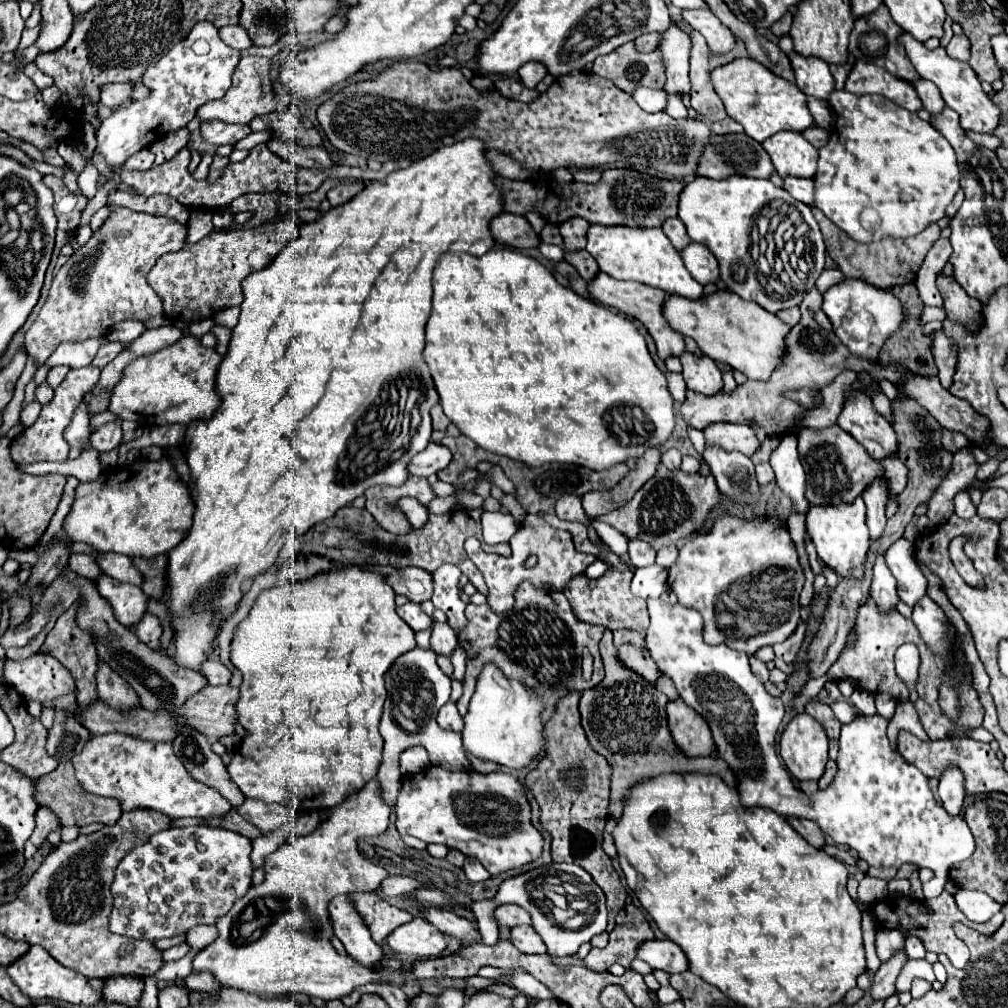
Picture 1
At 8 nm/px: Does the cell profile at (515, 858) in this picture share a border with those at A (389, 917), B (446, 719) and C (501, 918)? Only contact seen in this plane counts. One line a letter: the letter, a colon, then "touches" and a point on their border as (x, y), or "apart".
A: apart
B: apart
C: apart

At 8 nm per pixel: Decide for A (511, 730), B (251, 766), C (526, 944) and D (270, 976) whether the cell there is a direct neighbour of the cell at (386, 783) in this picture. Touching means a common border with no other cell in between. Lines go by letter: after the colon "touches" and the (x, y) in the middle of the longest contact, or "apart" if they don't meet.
A: touches (462, 743)
B: touches (382, 708)
C: apart
D: touches (382, 798)

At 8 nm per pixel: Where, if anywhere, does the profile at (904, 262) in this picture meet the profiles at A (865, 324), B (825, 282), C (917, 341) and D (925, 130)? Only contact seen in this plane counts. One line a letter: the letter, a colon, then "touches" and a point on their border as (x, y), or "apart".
A: touches (868, 281)
B: touches (841, 272)
C: touches (902, 284)
D: touches (839, 226)

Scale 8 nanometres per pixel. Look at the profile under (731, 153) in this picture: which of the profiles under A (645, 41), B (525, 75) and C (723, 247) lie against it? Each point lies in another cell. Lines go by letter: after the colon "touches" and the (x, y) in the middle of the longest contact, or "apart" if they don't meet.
A: apart
B: apart
C: touches (733, 175)

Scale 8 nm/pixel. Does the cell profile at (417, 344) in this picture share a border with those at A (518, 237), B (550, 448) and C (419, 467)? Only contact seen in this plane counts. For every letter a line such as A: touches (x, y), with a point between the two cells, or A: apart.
A: touches (489, 227)
B: touches (431, 309)
C: touches (414, 456)

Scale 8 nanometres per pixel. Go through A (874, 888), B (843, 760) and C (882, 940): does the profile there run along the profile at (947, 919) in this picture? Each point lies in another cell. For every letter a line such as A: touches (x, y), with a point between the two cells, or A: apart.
A: touches (875, 901)
B: touches (935, 897)
C: touches (892, 928)

